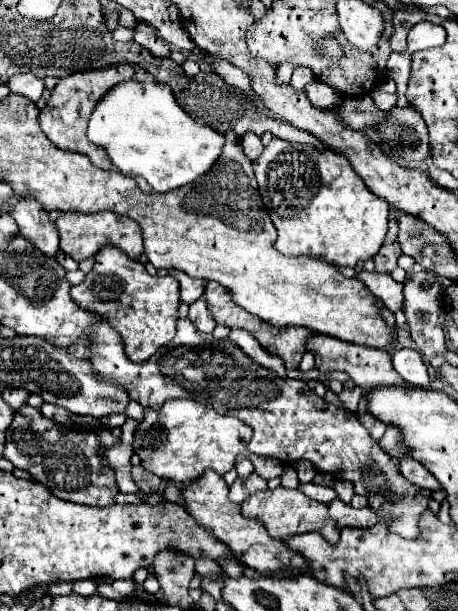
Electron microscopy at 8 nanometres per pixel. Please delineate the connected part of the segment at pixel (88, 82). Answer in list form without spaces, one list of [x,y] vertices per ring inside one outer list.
[[[113,64],[113,66],[105,66],[105,68],[97,68],[97,70],[85,70],[85,72],[75,72],[67,78],[59,78],[57,86],[51,90],[51,96],[45,104],[45,108],[39,112],[39,124],[41,130],[45,132],[45,136],[59,148],[63,150],[71,150],[71,152],[79,152],[89,156],[89,160],[93,164],[97,164],[97,168],[113,168],[109,156],[105,154],[105,150],[101,148],[87,148],[87,120],[95,108],[95,104],[103,98],[103,94],[113,88],[117,82],[123,80],[131,80],[133,78],[133,66],[129,64]]]

